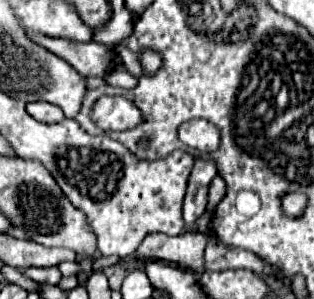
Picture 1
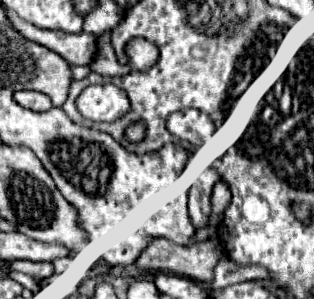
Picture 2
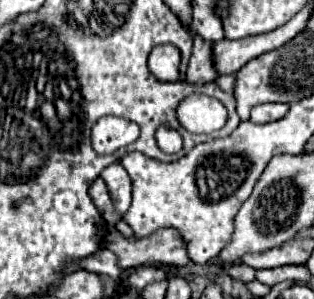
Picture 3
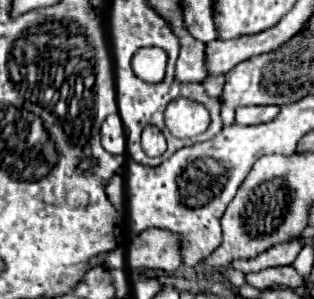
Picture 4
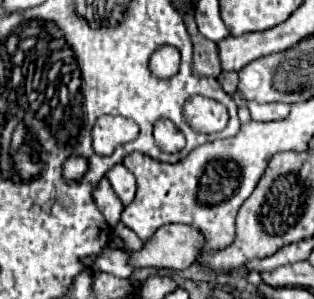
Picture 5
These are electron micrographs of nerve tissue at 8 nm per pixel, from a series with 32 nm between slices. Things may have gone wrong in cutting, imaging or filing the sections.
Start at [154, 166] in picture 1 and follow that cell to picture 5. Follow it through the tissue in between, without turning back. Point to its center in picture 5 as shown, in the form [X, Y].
[167, 193]

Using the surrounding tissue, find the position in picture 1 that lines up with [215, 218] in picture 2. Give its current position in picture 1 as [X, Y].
[208, 211]

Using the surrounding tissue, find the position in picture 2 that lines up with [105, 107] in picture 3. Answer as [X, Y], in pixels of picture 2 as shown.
[200, 99]

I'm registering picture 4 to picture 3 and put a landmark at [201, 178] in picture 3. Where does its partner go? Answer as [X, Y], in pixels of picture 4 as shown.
[181, 182]

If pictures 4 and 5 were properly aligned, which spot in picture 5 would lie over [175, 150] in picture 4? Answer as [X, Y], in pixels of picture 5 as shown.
[194, 146]

